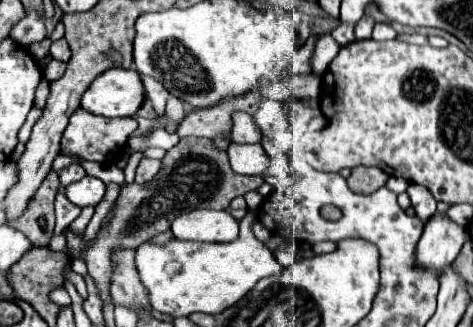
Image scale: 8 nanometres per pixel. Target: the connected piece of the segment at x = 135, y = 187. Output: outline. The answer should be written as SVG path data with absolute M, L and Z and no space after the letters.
M181 138L181 142L167 150L163 158L161 172L153 178L151 184L129 184L121 190L117 208L113 210L113 218L109 226L97 234L95 242L83 250L83 236L73 236L67 228L67 242L69 242L69 254L73 258L83 256L87 262L87 270L97 282L99 294L103 300L109 300L109 276L113 272L113 262L109 252L115 246L125 248L137 248L149 238L155 238L157 234L167 232L167 226L173 222L175 216L183 212L191 212L195 208L213 208L213 210L227 210L229 202L237 196L243 196L251 190L257 190L263 184L261 176L241 176L231 170L227 152L221 152L213 146L209 138Z

